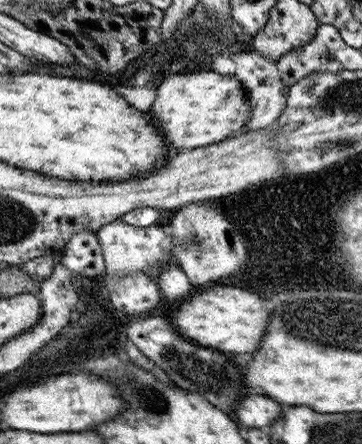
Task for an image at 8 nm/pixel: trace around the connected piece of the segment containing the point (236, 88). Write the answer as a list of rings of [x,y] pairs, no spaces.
[[[208,70],[189,76],[169,76],[157,90],[151,114],[163,126],[168,146],[172,151],[178,151],[226,141],[242,132],[249,124],[251,105],[245,87],[237,77]]]

